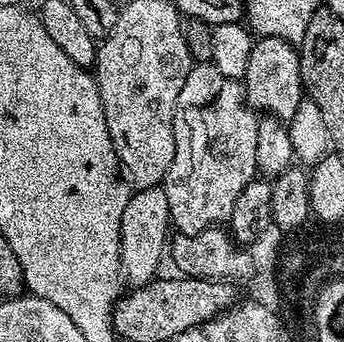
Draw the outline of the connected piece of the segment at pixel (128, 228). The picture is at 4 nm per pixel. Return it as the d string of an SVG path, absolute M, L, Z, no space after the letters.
M162 186L131 191L128 194L125 213L121 213L121 227L119 229L119 274L122 282L128 288L143 287L160 274L159 262L162 259L164 262L165 259L165 248L169 243L169 234L167 235L167 231L169 232L170 222L171 214L167 208L167 198L165 197Z

